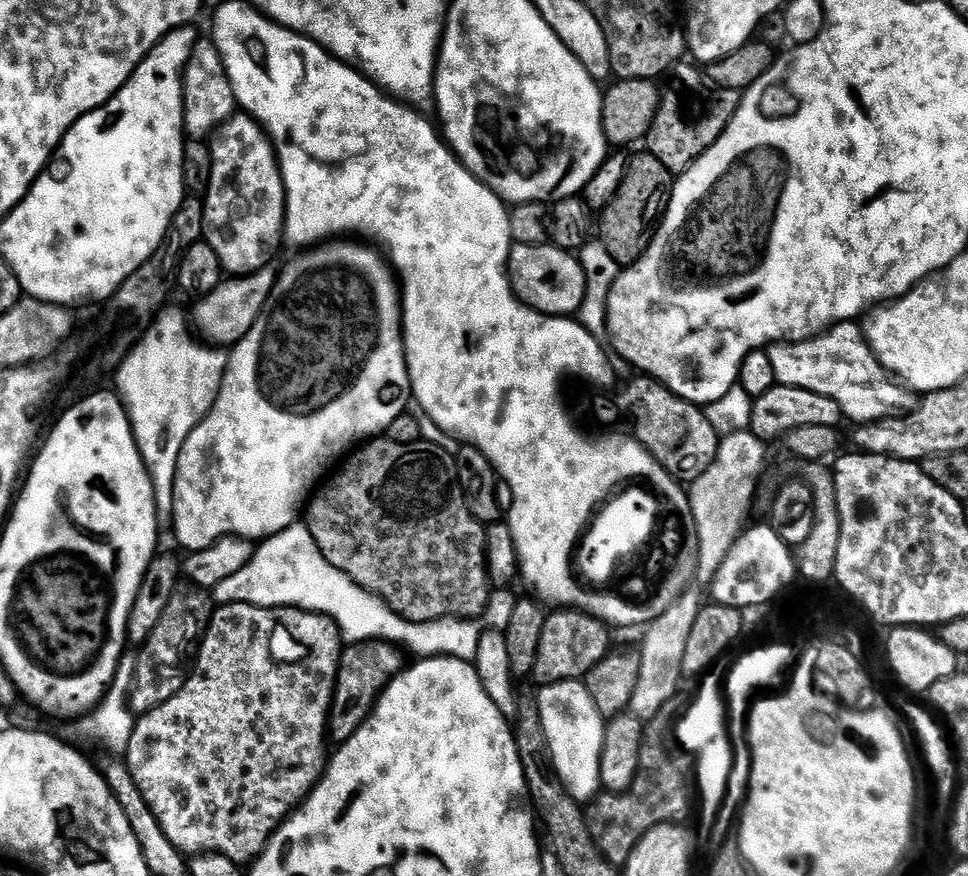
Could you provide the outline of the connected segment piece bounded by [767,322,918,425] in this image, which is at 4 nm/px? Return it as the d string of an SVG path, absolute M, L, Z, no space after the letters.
M856 322L834 324L811 340L781 342L767 349L776 384L785 388L801 388L822 394L836 403L845 417L857 425L886 420L889 416L907 414L916 409L917 393L897 382L878 362Z

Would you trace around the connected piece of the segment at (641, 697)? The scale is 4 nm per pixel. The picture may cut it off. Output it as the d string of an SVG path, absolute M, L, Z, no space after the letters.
M674 603L663 614L656 616L647 625L642 646L638 648L640 657L638 683L636 683L628 706L629 713L634 714L641 722L653 719L661 710L661 706L677 695L676 688L681 677L681 658L697 613L694 608L684 603Z

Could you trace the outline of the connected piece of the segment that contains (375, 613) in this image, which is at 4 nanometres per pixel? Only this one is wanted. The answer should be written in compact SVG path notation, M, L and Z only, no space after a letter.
M300 522L290 525L289 528L282 530L276 536L267 537L267 539L265 539L263 543L261 543L259 547L253 551L250 562L246 566L242 566L242 570L238 570L238 574L230 574L230 578L226 578L217 586L217 588L215 588L214 600L217 605L253 604L254 606L262 606L263 608L278 608L283 606L285 608L302 608L305 612L320 612L323 616L328 616L331 618L332 621L340 627L341 637L343 637L343 639L348 642L359 642L361 640L386 640L389 644L403 646L405 649L413 648L413 650L416 652L424 652L427 650L427 648L429 648L429 653L432 654L443 653L445 649L447 649L444 647L446 647L448 644L448 636L443 632L443 628L446 627L445 621L435 620L431 626L425 626L422 624L415 624L414 622L410 622L406 618L402 618L394 610L390 610L390 606L384 600L380 600L374 594L370 594L368 591L366 591L362 586L355 584L355 582L351 580L346 574L342 574L342 570L338 570L334 566L330 566L330 562L326 562L326 558L322 552L318 550L318 546L314 542L308 528Z

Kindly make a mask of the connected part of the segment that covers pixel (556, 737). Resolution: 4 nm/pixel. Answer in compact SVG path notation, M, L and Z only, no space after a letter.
M583 681L543 685L535 705L539 711L540 731L546 752L549 752L553 773L560 786L573 801L586 804L597 797L601 789L600 760L605 732L605 717L594 706Z

